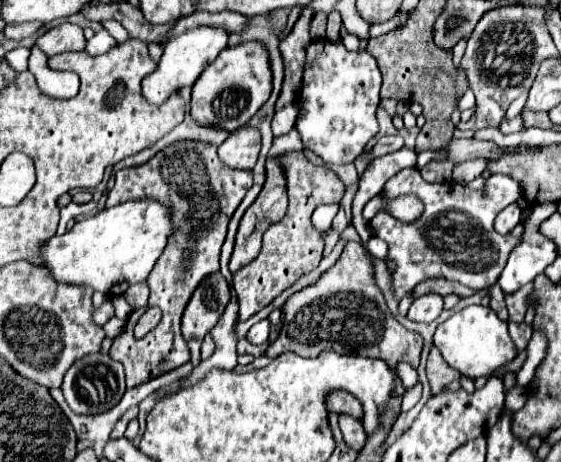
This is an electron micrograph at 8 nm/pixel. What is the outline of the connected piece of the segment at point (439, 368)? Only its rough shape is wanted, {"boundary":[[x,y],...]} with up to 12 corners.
{"boundary":[[432,346],[426,374],[432,394],[444,390],[460,372],[452,370]]}

